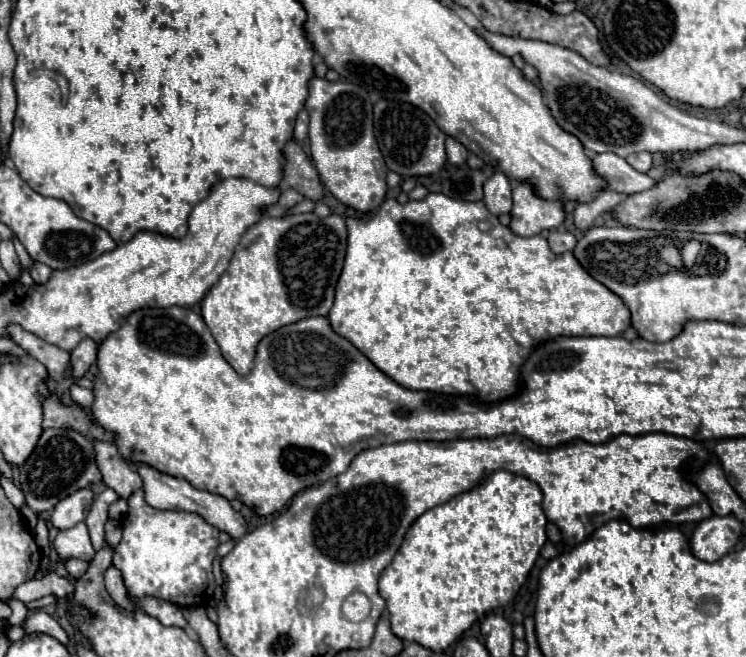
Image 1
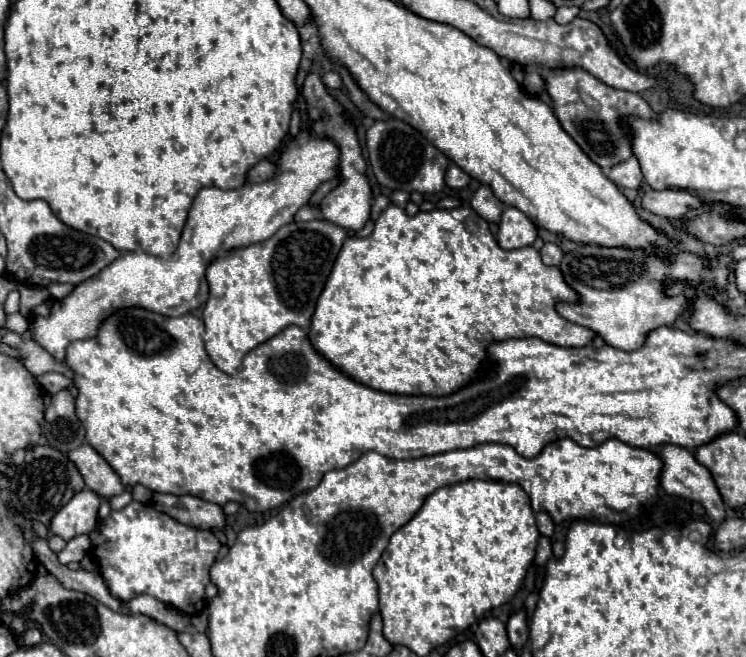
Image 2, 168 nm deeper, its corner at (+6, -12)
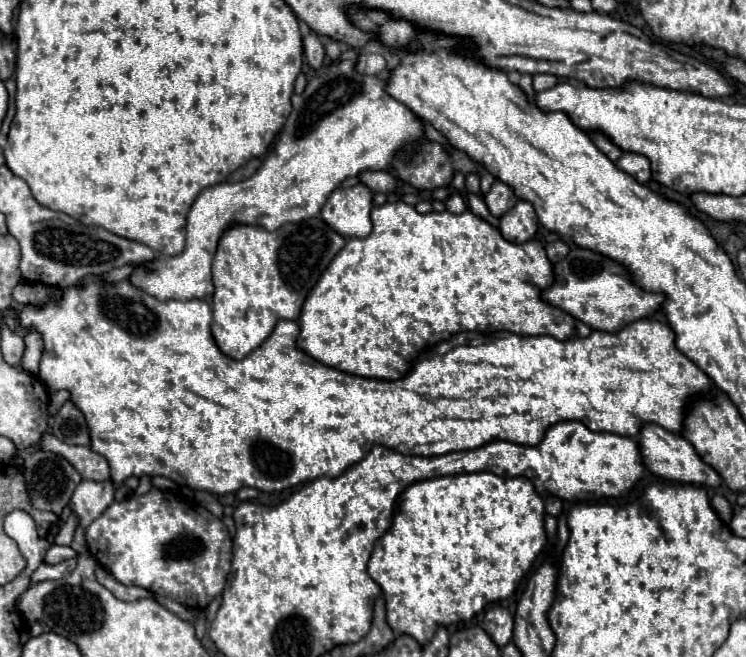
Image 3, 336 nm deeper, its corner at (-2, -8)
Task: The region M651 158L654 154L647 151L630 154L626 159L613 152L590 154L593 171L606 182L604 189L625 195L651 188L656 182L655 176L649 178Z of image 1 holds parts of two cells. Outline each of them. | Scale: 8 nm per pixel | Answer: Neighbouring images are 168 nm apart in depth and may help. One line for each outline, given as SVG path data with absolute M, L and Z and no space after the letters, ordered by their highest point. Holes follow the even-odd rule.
M642 151L630 154L626 159L628 164L633 166L637 172L649 173L651 172L649 169L651 168L651 162L653 162L651 158L654 158L654 154L647 151Z
M613 152L592 153L590 160L596 176L606 182L604 189L629 195L651 188L656 182L655 176L637 172L630 166L627 159L617 156Z

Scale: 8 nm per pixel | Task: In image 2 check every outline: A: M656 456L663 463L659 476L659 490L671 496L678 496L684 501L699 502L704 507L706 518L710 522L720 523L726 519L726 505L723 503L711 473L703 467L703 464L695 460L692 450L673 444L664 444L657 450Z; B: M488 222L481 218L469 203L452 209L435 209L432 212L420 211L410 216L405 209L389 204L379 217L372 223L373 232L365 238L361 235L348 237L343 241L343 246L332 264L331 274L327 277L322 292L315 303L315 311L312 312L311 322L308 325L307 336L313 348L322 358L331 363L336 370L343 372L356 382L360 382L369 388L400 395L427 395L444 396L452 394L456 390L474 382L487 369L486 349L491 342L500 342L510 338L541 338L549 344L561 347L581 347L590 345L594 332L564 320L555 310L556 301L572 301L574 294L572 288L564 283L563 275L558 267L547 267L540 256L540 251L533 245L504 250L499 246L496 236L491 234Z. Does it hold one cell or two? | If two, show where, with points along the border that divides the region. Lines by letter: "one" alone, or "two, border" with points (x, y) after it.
A: one
B: one

